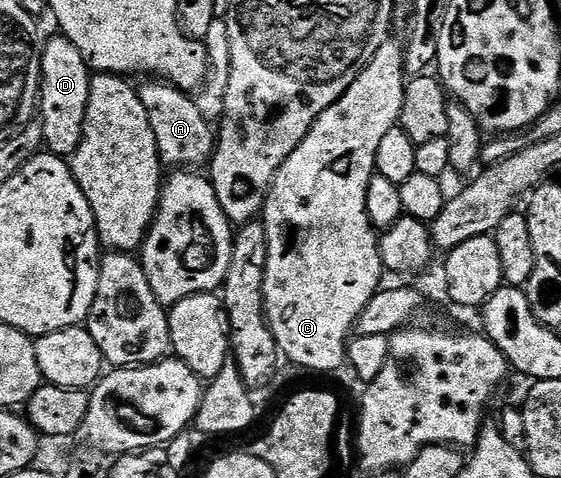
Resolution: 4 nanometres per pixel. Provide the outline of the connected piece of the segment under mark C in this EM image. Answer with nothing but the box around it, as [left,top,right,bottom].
[262,40,405,370]

